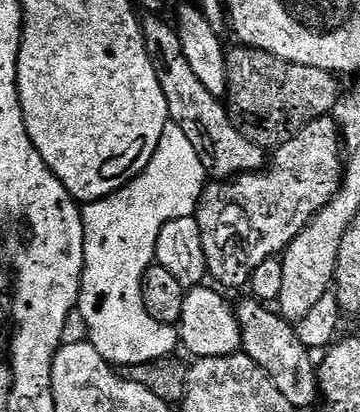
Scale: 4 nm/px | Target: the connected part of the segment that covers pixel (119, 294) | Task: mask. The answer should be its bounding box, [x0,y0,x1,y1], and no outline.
[77,124,208,368]

